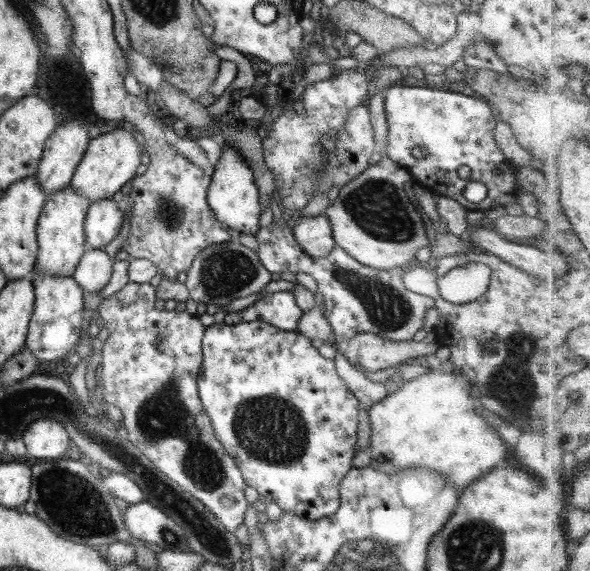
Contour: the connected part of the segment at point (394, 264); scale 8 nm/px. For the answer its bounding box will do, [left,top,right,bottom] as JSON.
[324,88,429,272]

